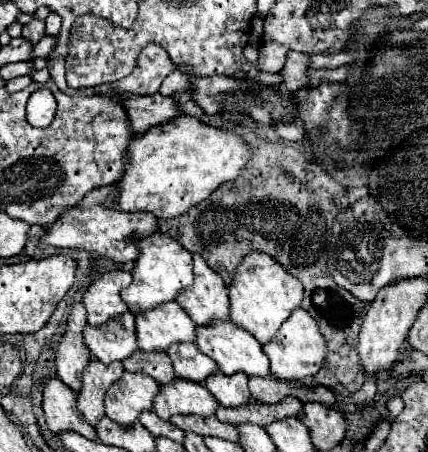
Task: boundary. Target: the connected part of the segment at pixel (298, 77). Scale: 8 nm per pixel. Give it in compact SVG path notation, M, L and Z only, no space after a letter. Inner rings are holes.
M291 51L287 55L287 63L281 71L283 77L285 77L283 85L287 87L287 91L297 91L297 89L309 85L309 77L307 77L309 63L311 63L311 59L307 55L297 53L297 51Z

